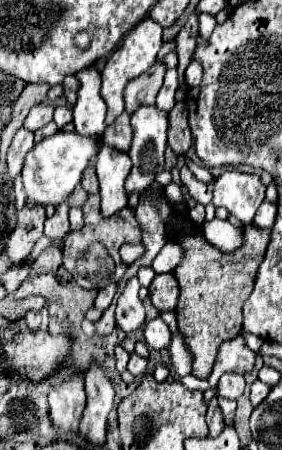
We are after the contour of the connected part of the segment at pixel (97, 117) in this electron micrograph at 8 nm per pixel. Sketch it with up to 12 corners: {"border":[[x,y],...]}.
{"border":[[89,67],[77,73],[79,99],[73,123],[79,135],[101,139],[105,101],[101,77]]}

